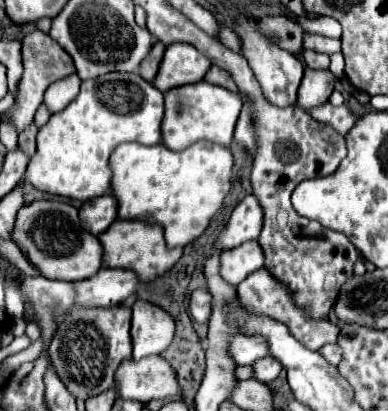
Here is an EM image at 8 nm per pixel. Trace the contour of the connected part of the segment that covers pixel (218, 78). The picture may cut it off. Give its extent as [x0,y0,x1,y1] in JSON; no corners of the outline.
[204,65,238,93]

